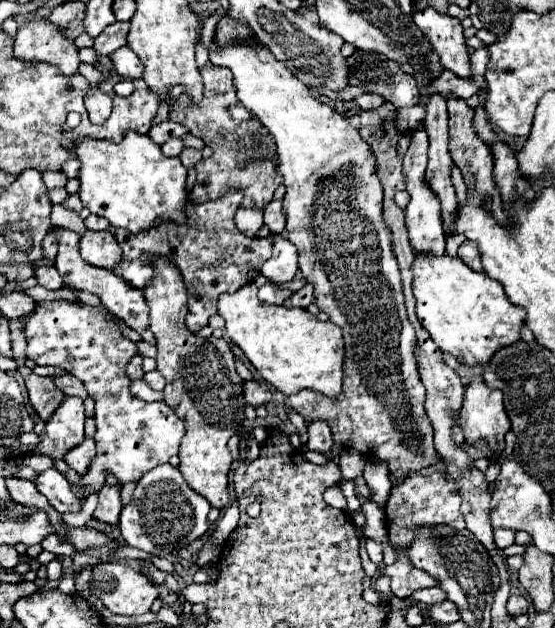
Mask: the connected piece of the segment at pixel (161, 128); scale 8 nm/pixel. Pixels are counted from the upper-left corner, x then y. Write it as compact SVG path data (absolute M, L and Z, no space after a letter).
M163 121L163 123L159 123L159 125L153 125L147 135L149 135L157 145L163 145L167 139L171 139L171 137L183 137L185 133L187 133L187 129L185 129L183 125L177 125L177 123L173 123L173 121Z

